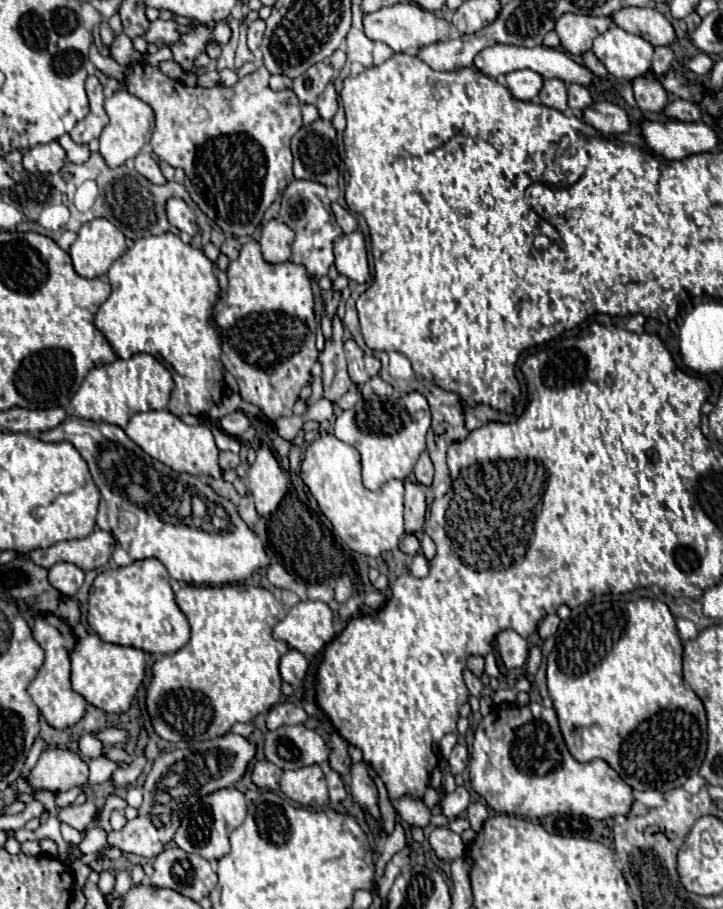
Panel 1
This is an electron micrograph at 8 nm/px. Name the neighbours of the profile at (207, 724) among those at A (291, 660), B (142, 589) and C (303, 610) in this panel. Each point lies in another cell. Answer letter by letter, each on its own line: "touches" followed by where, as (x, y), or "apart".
A: touches (279, 664)
B: touches (187, 623)
C: touches (273, 628)

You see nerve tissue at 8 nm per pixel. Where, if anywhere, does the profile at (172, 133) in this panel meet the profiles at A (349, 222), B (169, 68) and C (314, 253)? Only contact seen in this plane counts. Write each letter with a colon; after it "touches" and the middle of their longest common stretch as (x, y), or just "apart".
A: apart
B: touches (167, 75)
C: touches (285, 188)

